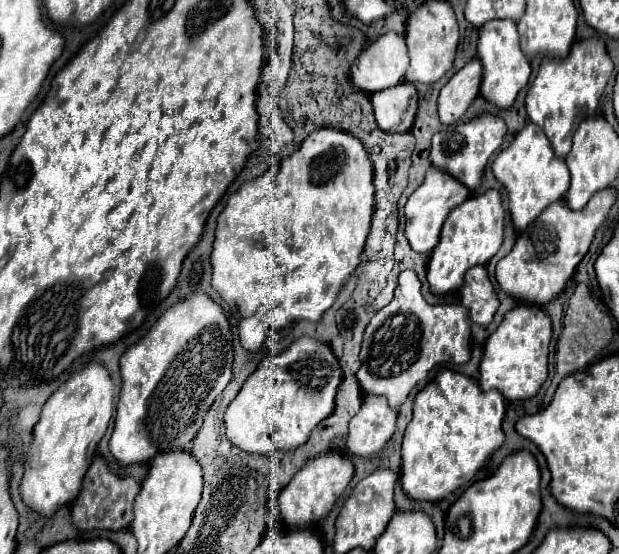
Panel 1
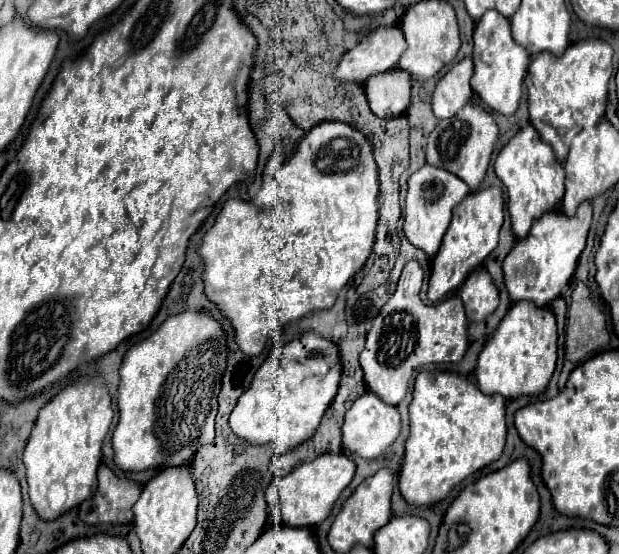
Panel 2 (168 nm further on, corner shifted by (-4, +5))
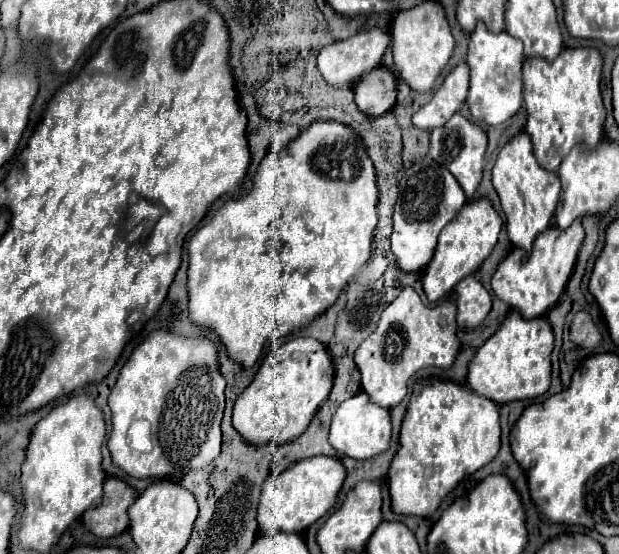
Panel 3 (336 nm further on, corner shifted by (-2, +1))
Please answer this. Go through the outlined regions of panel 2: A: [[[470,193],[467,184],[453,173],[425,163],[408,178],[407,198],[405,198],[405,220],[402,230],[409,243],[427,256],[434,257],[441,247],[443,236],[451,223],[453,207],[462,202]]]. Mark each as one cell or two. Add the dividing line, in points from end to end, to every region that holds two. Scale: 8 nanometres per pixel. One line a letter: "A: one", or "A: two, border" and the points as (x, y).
A: one

